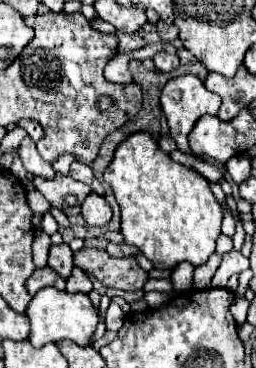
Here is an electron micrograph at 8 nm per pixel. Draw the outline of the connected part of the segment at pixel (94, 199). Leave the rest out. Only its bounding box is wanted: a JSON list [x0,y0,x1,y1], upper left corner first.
[82,193,112,225]

